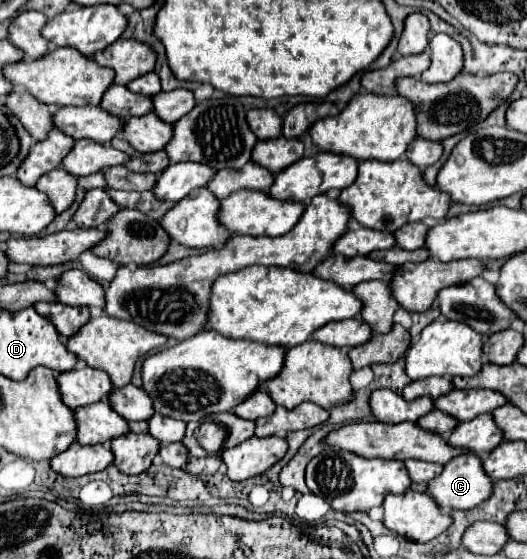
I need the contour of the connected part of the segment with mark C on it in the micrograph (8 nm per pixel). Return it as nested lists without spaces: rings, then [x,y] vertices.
[[[475,453],[459,455],[455,459],[451,459],[443,467],[443,473],[429,483],[429,495],[443,509],[469,509],[469,507],[477,507],[477,503],[483,503],[487,497],[491,497],[491,491],[493,491],[493,481],[483,471],[483,461]]]

